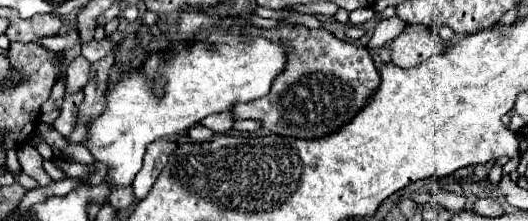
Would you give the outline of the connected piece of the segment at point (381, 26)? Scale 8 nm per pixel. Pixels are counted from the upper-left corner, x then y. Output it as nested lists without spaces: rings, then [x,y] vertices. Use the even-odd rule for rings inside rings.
[[[397,17],[379,21],[377,27],[375,27],[375,33],[373,33],[373,37],[371,37],[371,41],[369,41],[367,47],[369,47],[373,53],[377,53],[379,49],[383,49],[385,45],[391,43],[391,41],[395,39],[405,27],[406,23],[399,21]]]

